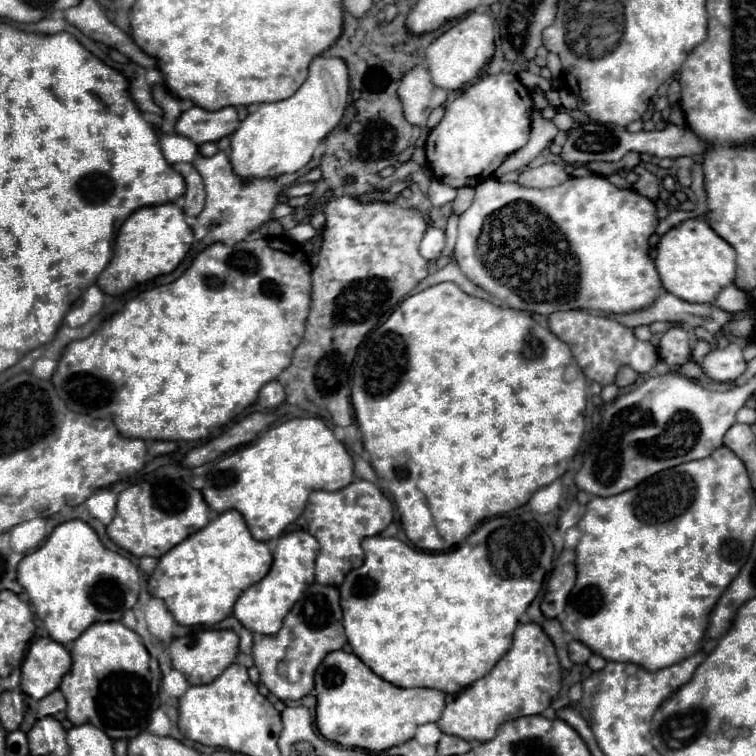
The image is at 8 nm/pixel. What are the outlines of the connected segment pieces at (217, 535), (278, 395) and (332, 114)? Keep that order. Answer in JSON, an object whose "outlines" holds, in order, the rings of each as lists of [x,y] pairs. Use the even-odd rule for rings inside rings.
{"outlines":[[[[229,510],[159,558],[149,578],[149,594],[161,598],[181,626],[215,626],[225,620],[235,600],[271,568],[271,550],[251,536],[243,516]]],[[[273,380],[261,388],[259,404],[263,408],[275,408],[275,406],[281,406],[283,402],[285,402],[285,390],[277,380]]],[[[319,54],[313,58],[311,66],[309,66],[309,76],[303,82],[303,86],[287,100],[281,102],[271,102],[271,104],[259,104],[257,110],[253,114],[249,114],[241,126],[233,132],[231,136],[231,164],[237,176],[241,178],[275,178],[279,174],[289,174],[289,172],[297,172],[303,166],[307,166],[307,162],[313,158],[315,148],[321,144],[321,140],[325,140],[325,136],[339,126],[343,112],[347,108],[349,102],[349,66],[343,58],[329,58],[325,54]]]]}

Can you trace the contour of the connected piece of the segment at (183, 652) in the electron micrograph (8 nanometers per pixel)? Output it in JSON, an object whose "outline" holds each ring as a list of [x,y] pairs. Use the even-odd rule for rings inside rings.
{"outline":[[[197,630],[189,636],[175,638],[169,646],[169,656],[173,668],[183,672],[189,684],[209,684],[235,662],[235,656],[239,652],[237,646],[239,636],[233,630]]]}

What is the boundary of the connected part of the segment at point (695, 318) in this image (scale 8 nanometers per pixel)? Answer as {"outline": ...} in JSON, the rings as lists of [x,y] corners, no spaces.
{"outline":[[[661,294],[651,306],[643,308],[643,310],[637,310],[637,312],[627,312],[627,314],[605,314],[607,318],[615,318],[619,324],[623,326],[629,326],[629,328],[635,328],[635,326],[649,326],[653,322],[681,322],[681,324],[687,324],[687,326],[703,326],[705,330],[709,330],[711,334],[719,332],[723,328],[723,324],[729,320],[729,312],[725,310],[719,310],[715,308],[713,304],[693,304],[693,302],[685,302],[673,294]]]}

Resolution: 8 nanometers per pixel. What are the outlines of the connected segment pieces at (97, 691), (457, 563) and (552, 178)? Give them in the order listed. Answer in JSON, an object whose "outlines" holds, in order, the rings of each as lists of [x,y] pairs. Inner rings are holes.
{"outlines":[[[[121,622],[91,624],[91,628],[73,642],[71,658],[73,666],[67,676],[63,676],[59,690],[67,700],[67,718],[75,726],[93,724],[113,740],[131,740],[147,730],[149,714],[157,708],[149,684],[152,679],[161,680],[161,672],[137,632]]],[[[497,516],[491,518],[487,522],[483,522],[469,538],[464,540],[455,550],[451,552],[423,552],[423,550],[415,550],[411,546],[407,546],[405,542],[397,540],[397,538],[383,538],[383,536],[371,536],[363,540],[363,550],[365,550],[365,562],[363,566],[351,570],[343,584],[339,586],[341,592],[341,608],[343,608],[343,627],[347,640],[353,648],[353,652],[383,680],[399,686],[399,688],[435,688],[441,690],[445,694],[457,694],[461,692],[465,686],[471,686],[475,680],[483,678],[497,662],[499,658],[511,648],[511,638],[513,638],[513,630],[519,622],[519,616],[529,608],[529,604],[533,602],[533,598],[539,594],[541,586],[543,586],[543,578],[545,574],[553,568],[553,544],[551,538],[547,536],[547,532],[541,528],[539,522],[535,520],[523,520],[519,516]]],[[[553,162],[533,168],[533,170],[525,170],[519,174],[519,182],[529,188],[551,188],[551,186],[563,184],[569,178],[571,176],[565,172],[565,166],[553,164]]]]}

